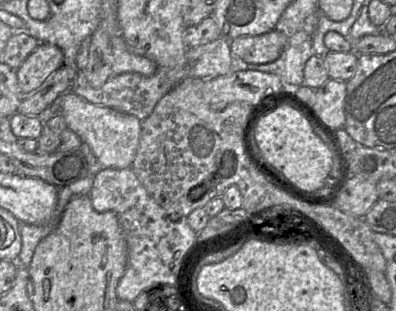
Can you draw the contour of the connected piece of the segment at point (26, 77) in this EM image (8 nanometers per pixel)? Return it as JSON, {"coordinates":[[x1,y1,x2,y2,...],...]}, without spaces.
{"coordinates":[[39,43,16,69,18,86,23,96,38,88,52,72,62,66,62,51,55,45]]}

